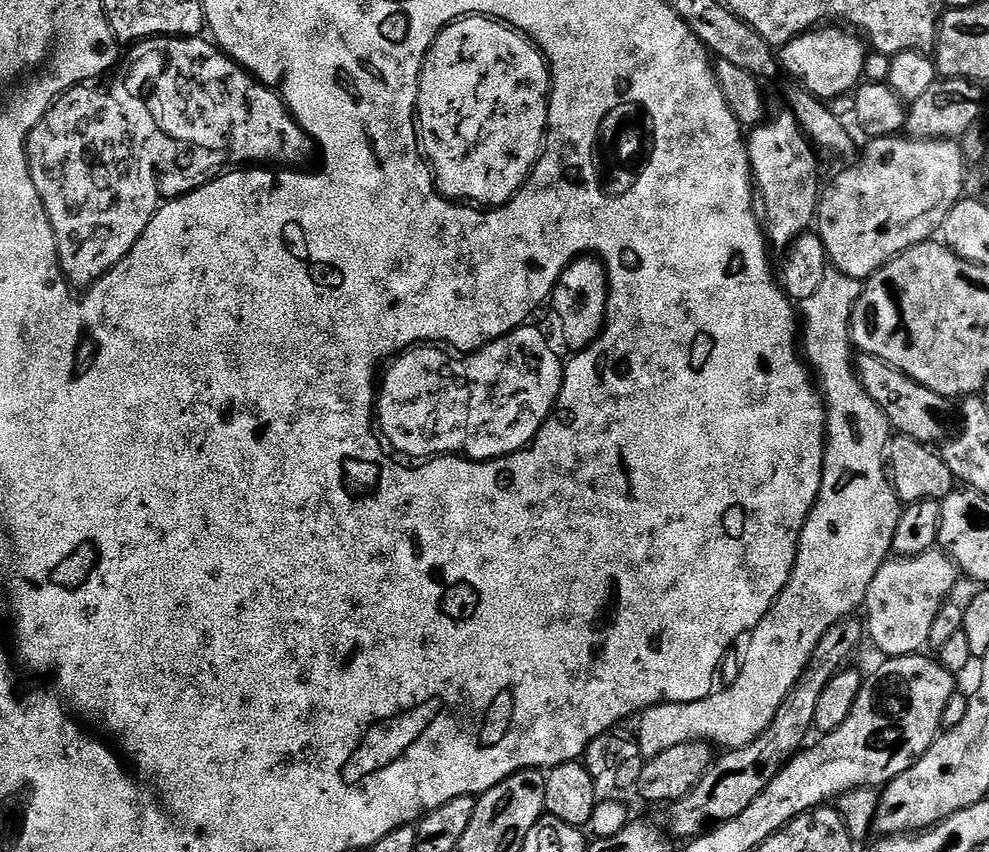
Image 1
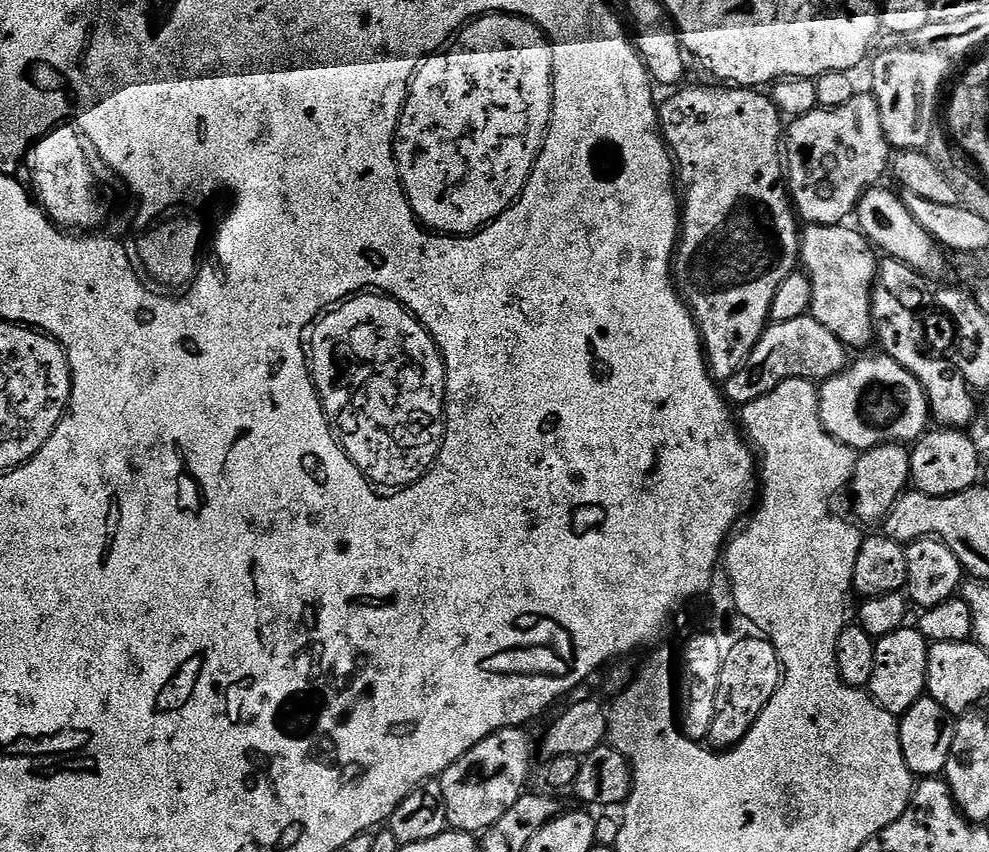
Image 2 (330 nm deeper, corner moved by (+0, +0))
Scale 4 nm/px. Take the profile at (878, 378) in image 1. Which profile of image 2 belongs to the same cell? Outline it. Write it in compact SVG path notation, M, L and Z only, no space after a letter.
M810 314L799 316L790 318L790 322L769 323L758 346L754 346L750 358L746 358L746 362L736 371L735 376L723 381L722 391L733 405L743 406L754 402L754 398L762 398L762 394L770 394L774 386L790 378L823 382L844 371L849 363L848 345L843 344L833 332Z

